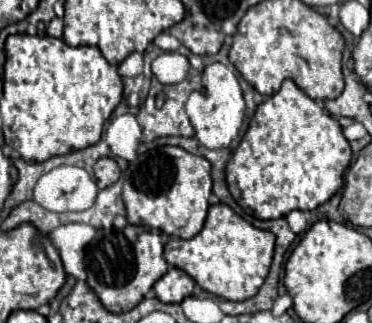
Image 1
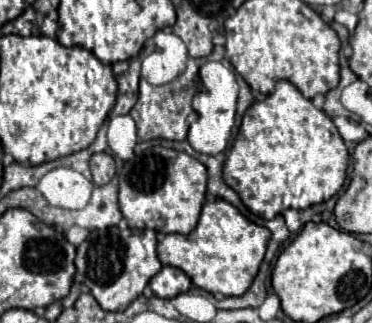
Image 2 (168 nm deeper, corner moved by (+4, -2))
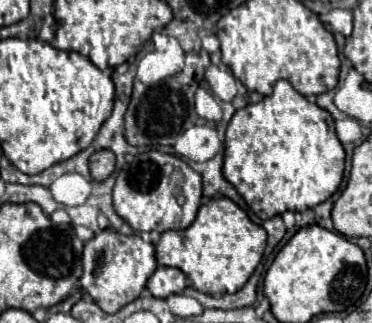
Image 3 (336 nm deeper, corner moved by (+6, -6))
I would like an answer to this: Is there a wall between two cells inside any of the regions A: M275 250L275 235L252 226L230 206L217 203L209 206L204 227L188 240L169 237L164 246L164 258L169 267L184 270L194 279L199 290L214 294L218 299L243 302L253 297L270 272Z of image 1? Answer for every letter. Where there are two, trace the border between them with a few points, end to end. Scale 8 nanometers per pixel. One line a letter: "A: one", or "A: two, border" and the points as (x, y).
A: one

